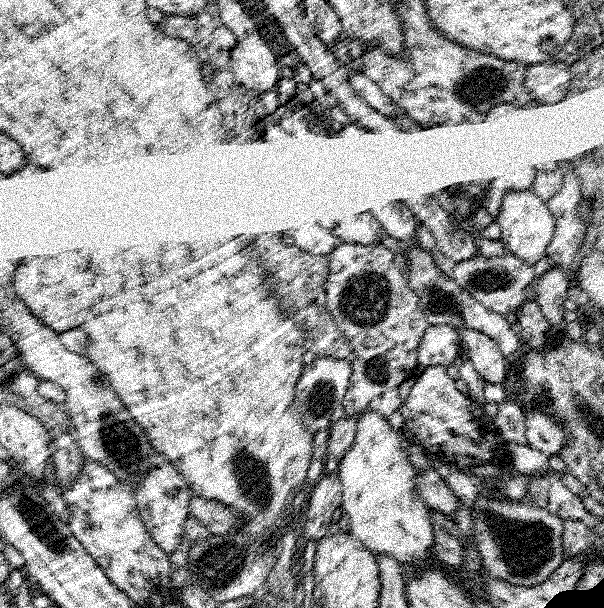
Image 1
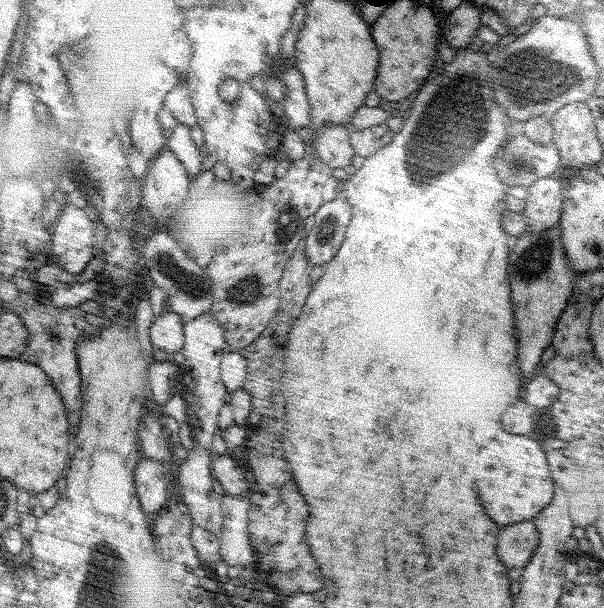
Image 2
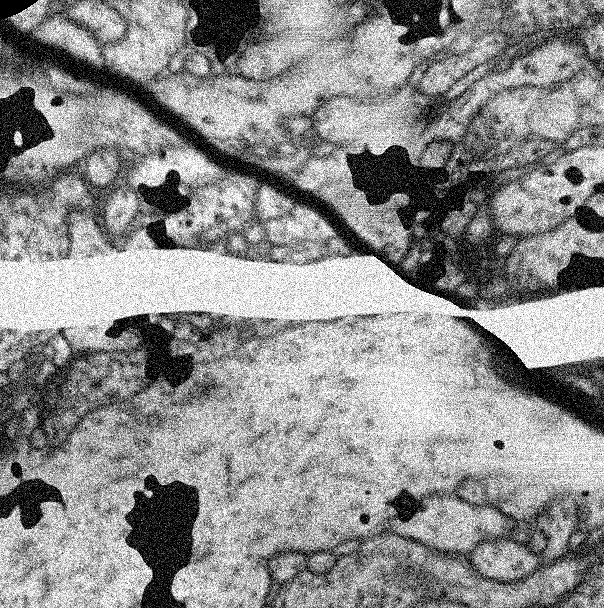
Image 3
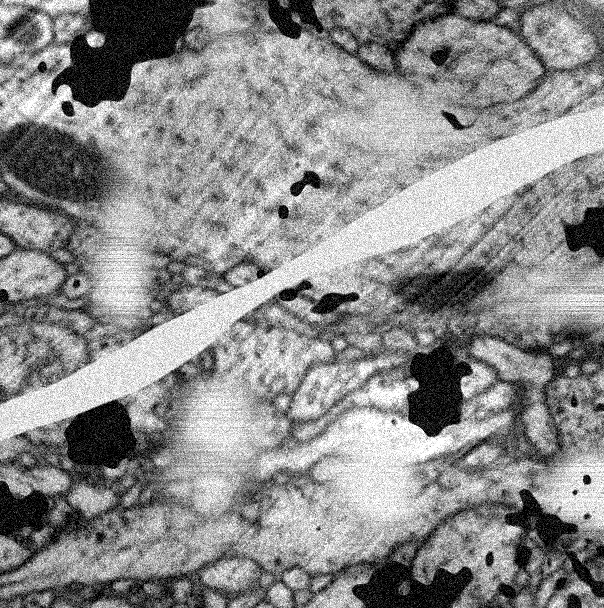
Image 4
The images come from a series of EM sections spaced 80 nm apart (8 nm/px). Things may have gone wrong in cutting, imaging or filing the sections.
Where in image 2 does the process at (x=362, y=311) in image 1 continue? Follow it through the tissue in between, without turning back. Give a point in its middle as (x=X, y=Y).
(x=252, y=251)

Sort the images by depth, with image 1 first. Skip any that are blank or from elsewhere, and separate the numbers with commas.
1, 2, 3, 4

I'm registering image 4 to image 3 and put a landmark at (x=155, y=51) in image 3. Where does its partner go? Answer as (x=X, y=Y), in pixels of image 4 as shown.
(x=344, y=593)

